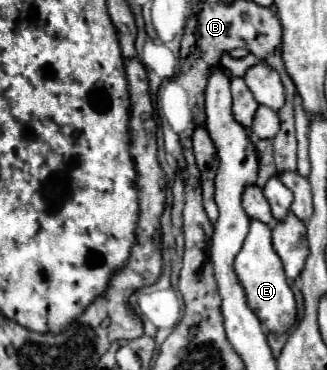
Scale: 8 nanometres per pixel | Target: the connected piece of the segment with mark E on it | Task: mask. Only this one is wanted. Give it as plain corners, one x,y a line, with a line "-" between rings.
260,221
250,223
250,233
244,241
244,247
234,259
234,273
246,293
248,307
258,315
262,327
268,333
276,333
276,335
290,331
290,327
296,323
296,315
298,315
296,299
286,281
280,257
272,249
272,231
268,225
260,223

